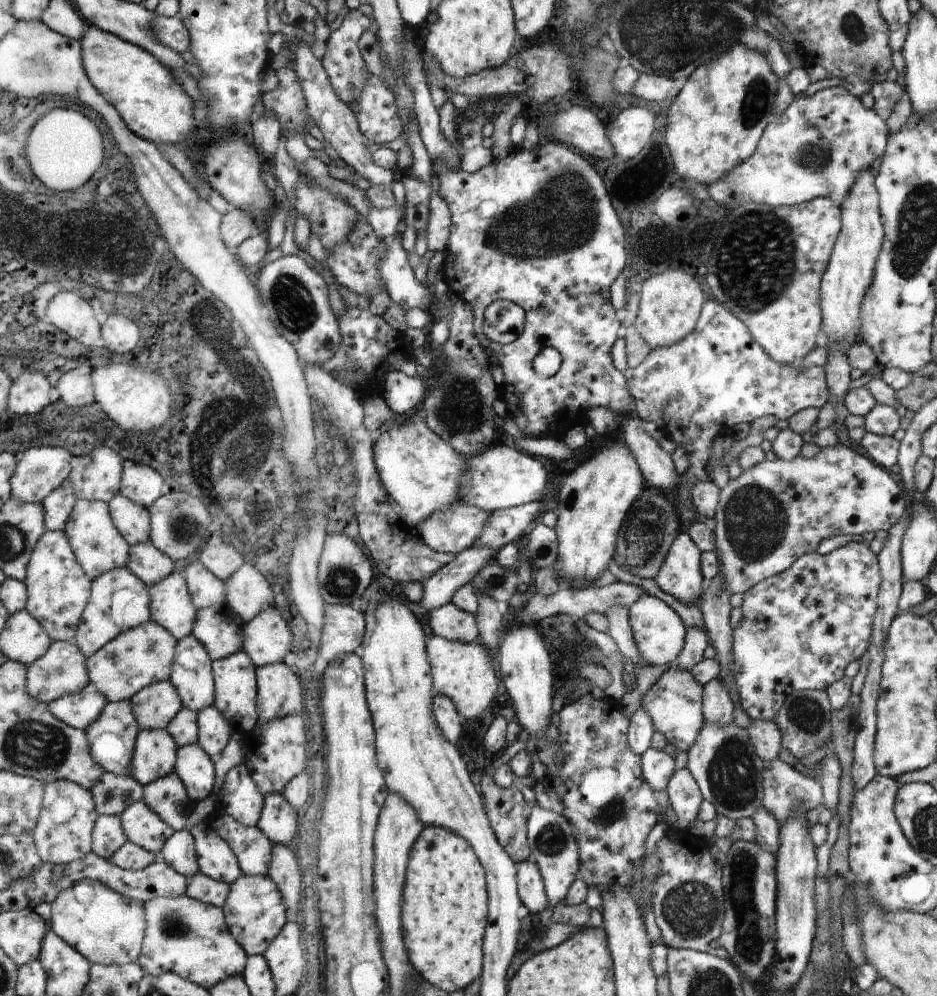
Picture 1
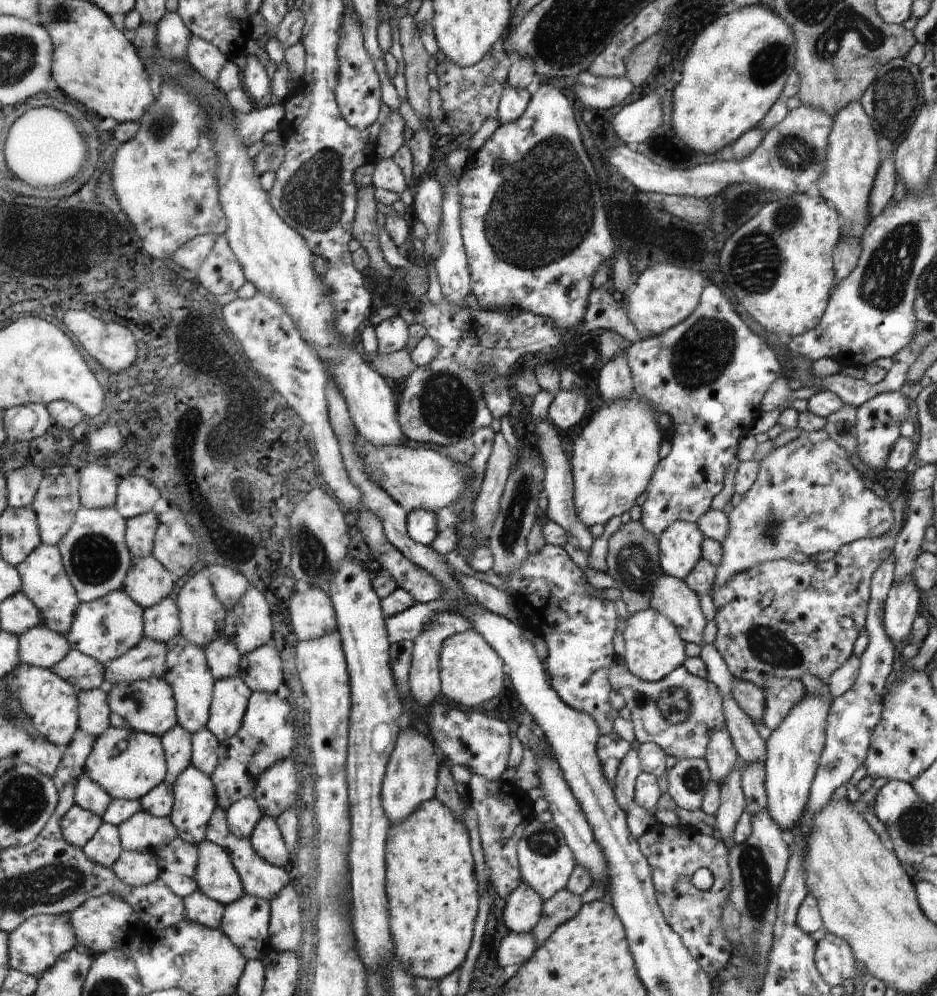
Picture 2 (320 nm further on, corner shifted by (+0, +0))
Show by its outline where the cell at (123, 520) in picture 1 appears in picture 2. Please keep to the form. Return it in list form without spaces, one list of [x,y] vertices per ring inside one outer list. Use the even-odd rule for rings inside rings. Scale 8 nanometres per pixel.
[[[150,511],[126,520],[126,541],[133,560],[150,557],[154,552],[158,516]]]

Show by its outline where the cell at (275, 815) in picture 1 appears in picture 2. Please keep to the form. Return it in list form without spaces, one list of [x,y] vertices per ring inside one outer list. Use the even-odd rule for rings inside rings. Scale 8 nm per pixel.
[[[263,817],[249,838],[252,848],[269,863],[284,868],[288,862],[287,843],[275,819]]]

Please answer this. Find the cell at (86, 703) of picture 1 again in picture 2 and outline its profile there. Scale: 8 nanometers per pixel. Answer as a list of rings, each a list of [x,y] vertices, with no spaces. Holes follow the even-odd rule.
[[[22,662],[7,674],[5,690],[12,699],[16,699],[33,727],[49,742],[65,748],[72,735],[79,729],[78,690],[55,671],[37,666],[28,666]]]

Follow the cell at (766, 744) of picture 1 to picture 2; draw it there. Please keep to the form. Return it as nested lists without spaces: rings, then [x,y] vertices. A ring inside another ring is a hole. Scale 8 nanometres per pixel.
[[[734,678],[731,684],[731,697],[735,703],[751,718],[752,722],[762,723],[765,698],[762,688],[751,682]]]

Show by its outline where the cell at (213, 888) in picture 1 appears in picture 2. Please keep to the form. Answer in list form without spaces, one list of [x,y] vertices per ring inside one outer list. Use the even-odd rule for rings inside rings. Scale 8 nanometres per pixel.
[[[196,890],[190,897],[183,899],[186,904],[186,918],[202,926],[219,929],[222,924],[226,906],[216,899]]]

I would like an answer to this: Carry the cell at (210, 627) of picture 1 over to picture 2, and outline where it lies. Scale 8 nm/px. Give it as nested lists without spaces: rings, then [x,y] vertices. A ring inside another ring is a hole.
[[[222,635],[204,648],[208,666],[215,680],[236,677],[242,665],[239,649],[228,637]]]

